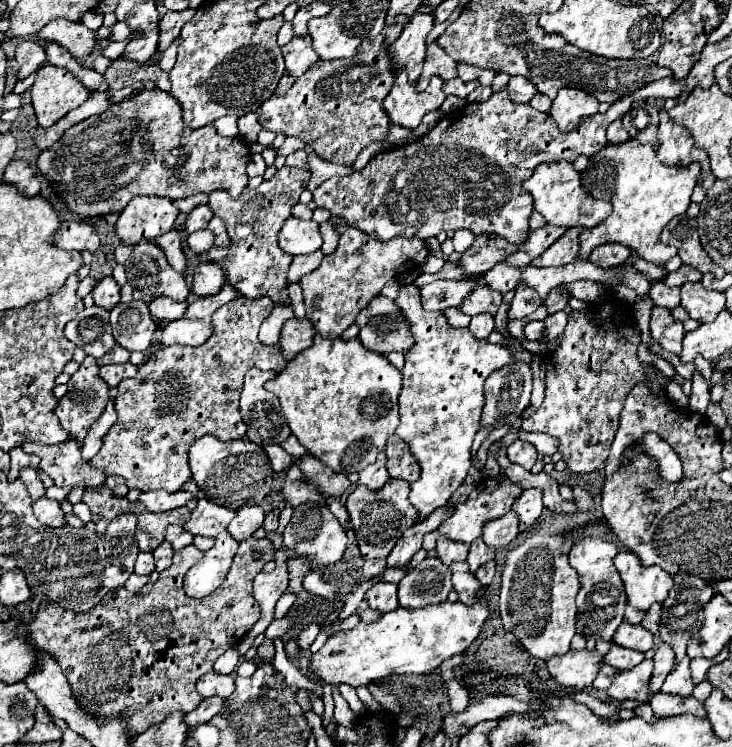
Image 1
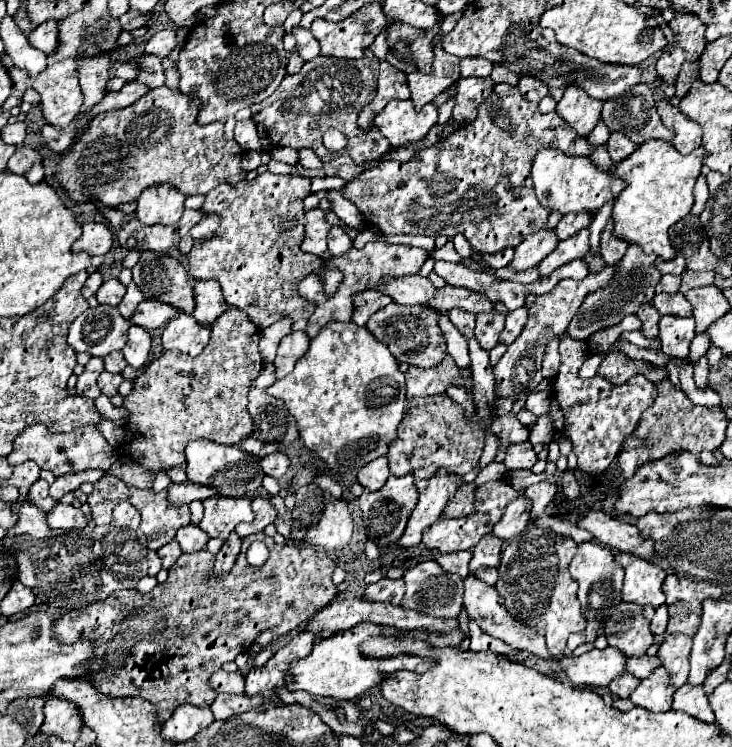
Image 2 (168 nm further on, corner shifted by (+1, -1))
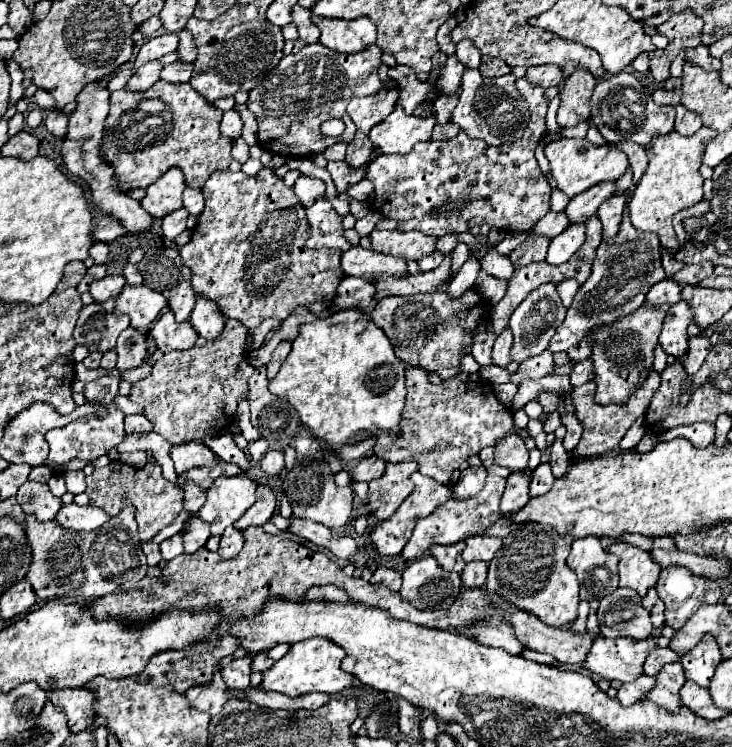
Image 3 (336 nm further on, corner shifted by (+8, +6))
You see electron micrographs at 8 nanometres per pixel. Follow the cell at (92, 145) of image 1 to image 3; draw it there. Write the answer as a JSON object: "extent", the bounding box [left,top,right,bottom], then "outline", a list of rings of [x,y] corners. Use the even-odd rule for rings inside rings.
{"extent":[100,81,232,191],"outline":[[[158,81],[144,93],[132,93],[132,91],[114,91],[110,95],[110,113],[106,117],[106,135],[100,143],[100,153],[114,169],[114,179],[118,183],[120,191],[130,191],[136,187],[148,187],[156,181],[156,177],[164,175],[170,167],[178,167],[184,173],[186,185],[190,187],[202,187],[206,179],[218,171],[226,169],[232,161],[230,149],[232,139],[222,137],[218,131],[222,119],[222,111],[216,109],[210,103],[204,103],[204,97],[194,91],[188,83],[166,83]]]}

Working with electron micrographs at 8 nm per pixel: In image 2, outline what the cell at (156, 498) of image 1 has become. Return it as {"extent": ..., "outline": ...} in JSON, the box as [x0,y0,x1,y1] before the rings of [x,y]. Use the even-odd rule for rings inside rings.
{"extent":[169,482,217,506],"outline":[[[183,482],[183,484],[171,484],[169,486],[169,502],[173,506],[181,506],[181,504],[191,504],[193,500],[207,500],[211,496],[217,496],[215,490],[211,490],[209,486],[199,486],[195,482]]]}

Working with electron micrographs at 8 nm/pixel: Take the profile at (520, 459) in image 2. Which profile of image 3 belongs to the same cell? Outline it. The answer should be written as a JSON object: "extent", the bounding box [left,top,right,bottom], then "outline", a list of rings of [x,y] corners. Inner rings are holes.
{"extent":[494,435,528,471],"outline":[[[508,435],[508,439],[502,439],[494,449],[496,449],[494,461],[498,465],[504,465],[512,471],[528,467],[528,449],[520,435]]]}

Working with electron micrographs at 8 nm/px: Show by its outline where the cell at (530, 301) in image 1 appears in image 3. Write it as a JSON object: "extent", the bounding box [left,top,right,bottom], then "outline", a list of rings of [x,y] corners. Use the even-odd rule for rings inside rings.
{"extent":[492,327,512,367],"outline":[[[504,327],[504,329],[500,331],[500,335],[496,337],[494,349],[492,349],[492,361],[494,361],[498,367],[506,367],[506,365],[510,363],[510,359],[508,359],[510,345],[512,345],[512,331],[510,331],[510,327]]]}

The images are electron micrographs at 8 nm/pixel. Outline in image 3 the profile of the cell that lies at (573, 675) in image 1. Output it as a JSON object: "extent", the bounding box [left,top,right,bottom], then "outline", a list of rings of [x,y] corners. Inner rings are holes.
{"extent":[580,637,656,683],"outline":[[[600,637],[592,643],[580,667],[600,675],[606,681],[618,679],[622,683],[628,683],[642,675],[644,659],[648,657],[648,651],[652,651],[654,647],[656,643],[652,637],[646,641],[636,641],[628,637]]]}

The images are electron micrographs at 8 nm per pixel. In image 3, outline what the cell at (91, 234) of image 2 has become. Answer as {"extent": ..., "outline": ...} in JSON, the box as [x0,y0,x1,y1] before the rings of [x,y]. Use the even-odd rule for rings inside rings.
{"extent":[92,217,126,243],"outline":[[[106,217],[106,219],[102,219],[102,223],[96,227],[96,231],[92,231],[92,237],[94,237],[96,241],[110,243],[110,241],[114,241],[116,237],[120,237],[120,235],[124,235],[124,233],[126,233],[124,227],[122,227],[116,219]]]}

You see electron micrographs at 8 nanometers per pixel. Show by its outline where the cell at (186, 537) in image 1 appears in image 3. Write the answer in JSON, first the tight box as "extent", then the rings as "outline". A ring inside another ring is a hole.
{"extent":[182,515,210,553],"outline":[[[192,515],[190,519],[184,521],[182,539],[184,539],[184,551],[186,553],[196,553],[200,547],[204,547],[208,537],[210,537],[208,523],[200,521],[196,515]]]}

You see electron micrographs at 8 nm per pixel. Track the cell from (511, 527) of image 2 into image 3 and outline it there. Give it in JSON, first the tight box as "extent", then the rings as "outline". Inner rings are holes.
{"extent":[500,471,530,515],"outline":[[[518,471],[508,475],[506,489],[502,495],[502,505],[500,505],[502,515],[514,515],[516,511],[520,511],[528,503],[528,499],[530,499],[528,483],[530,483],[530,477],[524,477]]]}

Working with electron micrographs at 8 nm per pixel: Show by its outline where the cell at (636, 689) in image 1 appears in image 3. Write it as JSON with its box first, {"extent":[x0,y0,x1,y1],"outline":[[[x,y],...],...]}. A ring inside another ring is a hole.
{"extent":[646,661,686,711],"outline":[[[680,661],[666,663],[658,671],[658,675],[654,675],[654,679],[656,679],[656,685],[646,693],[646,701],[652,701],[666,711],[678,711],[678,707],[680,707],[678,691],[686,681],[682,663]]]}

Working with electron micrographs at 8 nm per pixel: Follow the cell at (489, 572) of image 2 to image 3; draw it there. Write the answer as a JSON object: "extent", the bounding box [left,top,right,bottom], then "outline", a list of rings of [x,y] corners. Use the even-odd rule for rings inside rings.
{"extent":[462,561,488,587],"outline":[[[484,561],[466,563],[466,567],[462,571],[462,585],[482,587],[486,583],[486,573],[488,573],[488,563],[484,563]]]}

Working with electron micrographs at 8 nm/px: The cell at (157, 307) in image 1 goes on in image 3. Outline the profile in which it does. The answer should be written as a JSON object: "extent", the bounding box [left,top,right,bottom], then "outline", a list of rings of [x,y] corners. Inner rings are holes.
{"extent":[114,285,168,331],"outline":[[[126,285],[124,291],[120,293],[114,311],[124,313],[130,317],[130,325],[138,331],[146,329],[150,323],[154,323],[162,311],[168,307],[164,295],[140,285],[140,287],[130,287]]]}

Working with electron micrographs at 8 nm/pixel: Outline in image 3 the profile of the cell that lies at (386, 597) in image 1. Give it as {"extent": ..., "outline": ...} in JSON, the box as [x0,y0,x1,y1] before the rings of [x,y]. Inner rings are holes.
{"extent":[370,567,402,591],"outline":[[[378,567],[370,579],[372,583],[380,583],[386,585],[390,591],[400,591],[402,585],[402,577],[400,573],[396,573],[394,569],[386,569],[386,567]]]}

